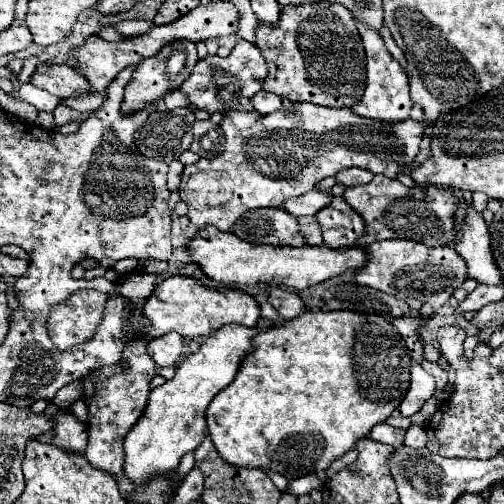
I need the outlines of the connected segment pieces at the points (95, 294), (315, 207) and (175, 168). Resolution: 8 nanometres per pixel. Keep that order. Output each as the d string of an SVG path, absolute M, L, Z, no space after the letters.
M78 291L56 305L48 317L48 335L58 349L70 349L92 339L102 321L108 297L100 291Z
M312 189L310 193L304 193L302 197L294 197L294 199L286 201L282 205L282 209L286 209L286 213L290 213L292 217L304 217L304 215L316 215L328 203L330 203L328 195Z
M179 160L172 161L169 165L168 175L167 175L167 185L171 192L177 192L181 182L181 175L184 166L179 162Z

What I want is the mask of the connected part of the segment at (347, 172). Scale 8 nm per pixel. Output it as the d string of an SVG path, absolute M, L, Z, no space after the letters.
M356 167L342 169L342 171L336 175L338 183L342 183L342 185L346 185L346 187L354 187L354 185L370 183L372 177L374 177L374 175L372 175L370 171L366 171L366 169L356 169Z

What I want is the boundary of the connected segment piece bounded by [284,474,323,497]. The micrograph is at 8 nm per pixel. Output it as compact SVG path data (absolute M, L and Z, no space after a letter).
M315 474L305 475L298 479L291 479L284 493L292 494L296 497L306 495L313 488L321 488L323 483Z

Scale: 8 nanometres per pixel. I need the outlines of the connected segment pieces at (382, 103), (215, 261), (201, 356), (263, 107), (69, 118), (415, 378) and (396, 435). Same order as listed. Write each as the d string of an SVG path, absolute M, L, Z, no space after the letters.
M356 19L356 27L362 37L364 51L366 51L366 91L364 91L362 99L358 101L358 105L352 107L352 111L356 115L374 117L378 121L392 121L394 123L394 121L408 119L414 101L410 99L410 93L408 93L406 73L402 71L400 63L390 55L382 37L374 29L370 29L368 25L362 25L362 21L358 21L358 19Z
M212 225L200 229L190 241L188 241L188 253L192 257L192 263L196 263L202 273L218 283L230 285L230 283L240 283L240 285L254 285L254 283L268 283L268 285L286 285L290 289L302 291L306 287L324 283L336 275L342 275L346 271L358 271L368 263L368 253L362 247L340 247L340 249L330 249L326 245L302 245L298 249L294 247L270 247L270 245L252 245L246 243L242 239L238 239L234 233L222 233L218 229L214 229Z
M260 319L256 327L244 329L238 325L226 325L218 333L212 333L196 353L190 353L178 367L176 377L164 385L150 391L148 407L134 429L124 439L126 451L126 477L136 485L148 483L152 475L176 469L182 455L196 449L206 437L206 409L216 393L228 387L242 359L252 351L252 339L256 333L270 329L274 323L270 319Z
M260 91L256 93L256 97L252 99L252 109L258 113L258 115L268 115L268 113L274 113L274 111L292 111L294 109L294 103L286 101L284 97L278 97L274 93L268 93L268 91Z
M58 105L58 107L54 109L54 123L56 123L56 127L68 125L68 123L82 123L86 117L90 117L90 111L80 113L80 111L68 109L68 107L64 107L64 105Z
M412 361L412 383L406 399L394 409L394 417L412 417L420 407L434 395L436 383L430 373L426 373L416 361Z
M380 423L380 425L376 425L376 427L370 431L370 439L398 449L398 447L402 447L402 443L404 443L404 433L406 433L404 429L390 427L388 423Z

